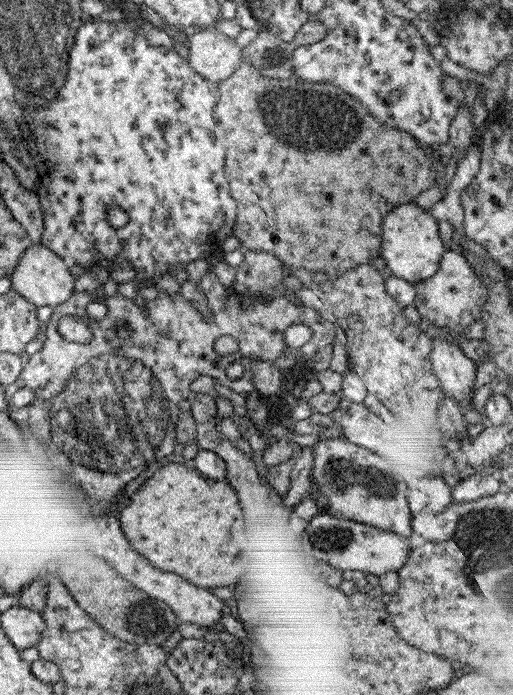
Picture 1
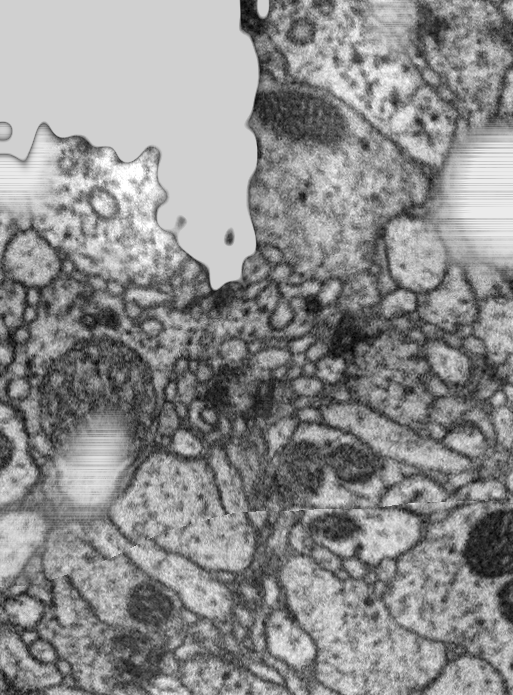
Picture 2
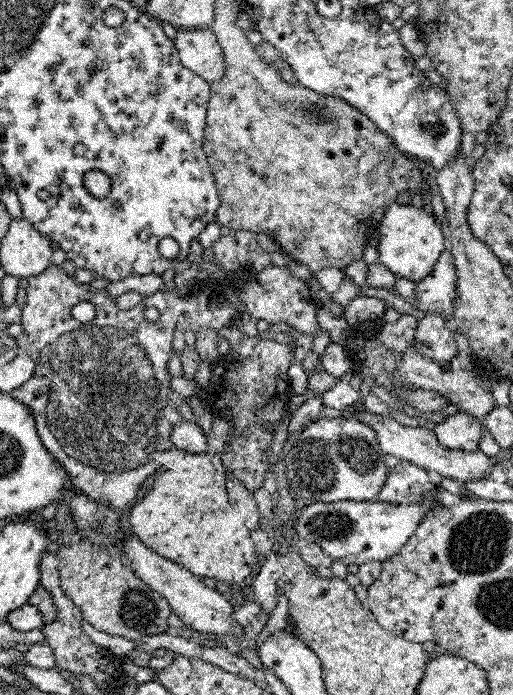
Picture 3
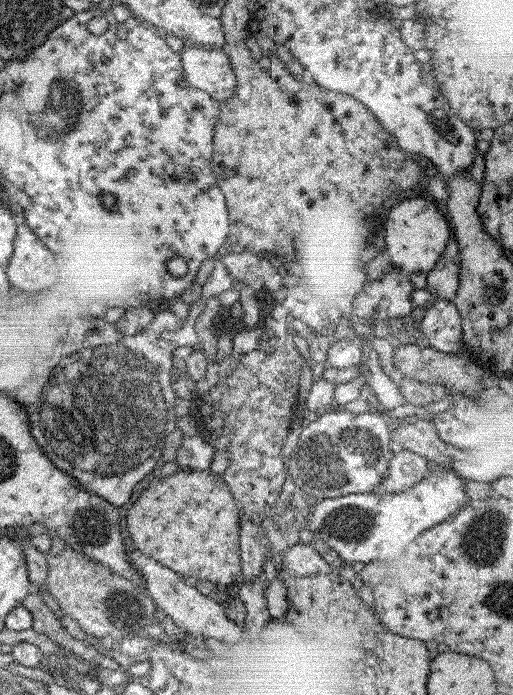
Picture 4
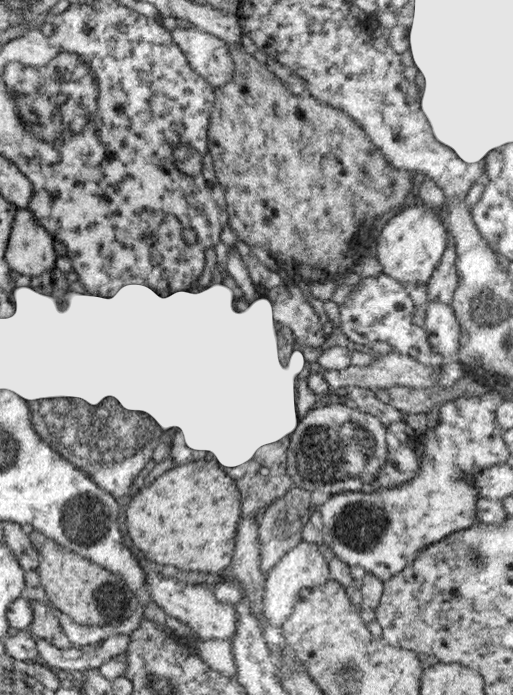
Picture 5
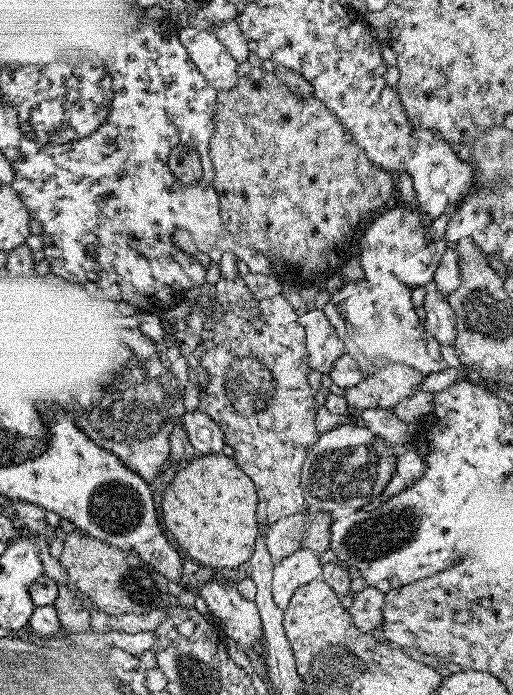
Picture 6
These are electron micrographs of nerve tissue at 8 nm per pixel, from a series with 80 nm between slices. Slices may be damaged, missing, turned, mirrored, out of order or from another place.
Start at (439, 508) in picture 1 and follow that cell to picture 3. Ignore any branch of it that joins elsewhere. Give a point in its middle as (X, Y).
(408, 485)

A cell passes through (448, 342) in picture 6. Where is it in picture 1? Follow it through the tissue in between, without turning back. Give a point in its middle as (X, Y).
(456, 373)

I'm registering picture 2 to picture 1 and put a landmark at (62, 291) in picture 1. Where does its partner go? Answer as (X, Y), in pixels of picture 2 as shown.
(52, 276)

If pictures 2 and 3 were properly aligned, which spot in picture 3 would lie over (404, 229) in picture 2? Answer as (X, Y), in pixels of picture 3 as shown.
(400, 219)

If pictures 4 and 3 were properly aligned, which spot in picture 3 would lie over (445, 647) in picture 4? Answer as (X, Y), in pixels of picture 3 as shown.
(436, 651)

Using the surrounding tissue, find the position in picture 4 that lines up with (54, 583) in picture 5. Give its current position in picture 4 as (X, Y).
(56, 586)

